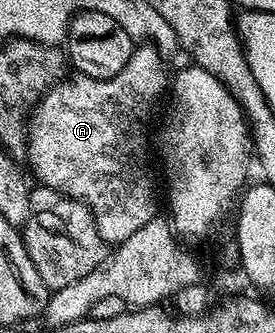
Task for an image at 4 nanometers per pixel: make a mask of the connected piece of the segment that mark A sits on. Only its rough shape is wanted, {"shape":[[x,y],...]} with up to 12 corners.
{"shape":[[163,52],[71,74],[24,127],[37,182],[107,245],[156,216],[146,122]]}

